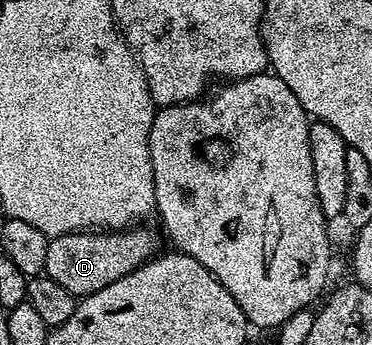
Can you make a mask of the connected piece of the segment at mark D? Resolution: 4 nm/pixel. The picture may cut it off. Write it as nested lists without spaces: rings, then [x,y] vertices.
[[[139,224],[134,228],[62,234],[59,238],[50,239],[49,252],[45,256],[46,277],[57,280],[61,288],[69,288],[69,292],[76,296],[101,292],[101,288],[121,280],[121,276],[156,257],[160,249],[159,242],[155,239],[154,232],[145,227],[146,225]]]

